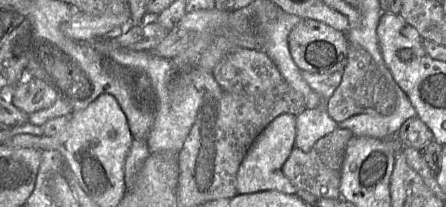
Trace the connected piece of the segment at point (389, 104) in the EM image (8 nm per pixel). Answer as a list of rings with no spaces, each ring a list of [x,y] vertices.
[[[349,42],[347,61],[342,71],[342,78],[339,86],[332,96],[324,101],[328,115],[337,123],[357,114],[390,115],[396,108],[396,94],[387,83],[371,55],[361,46]]]

